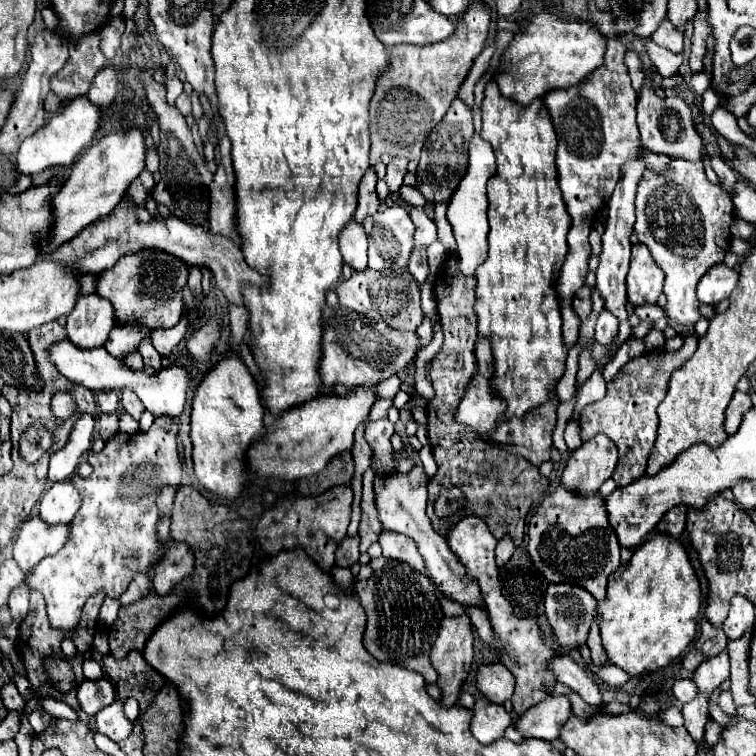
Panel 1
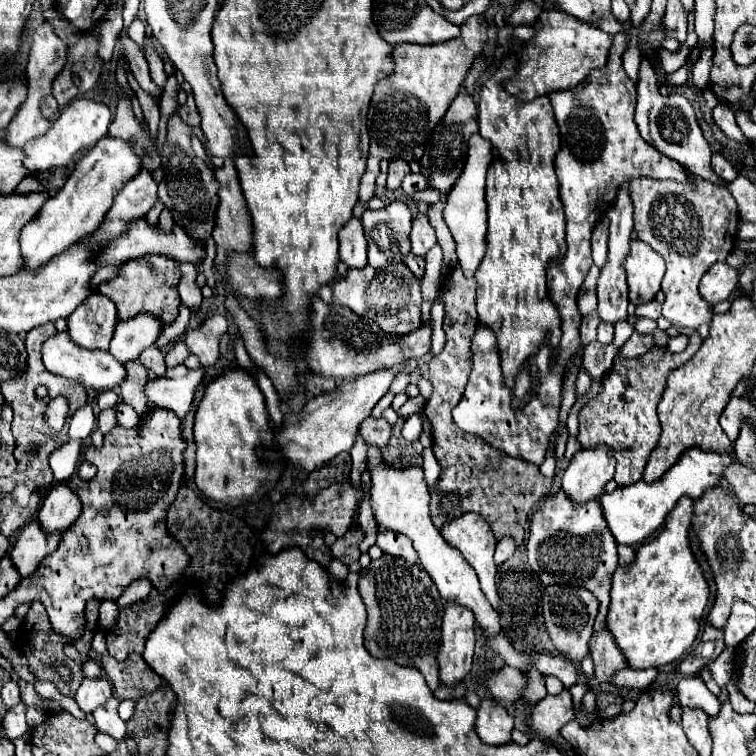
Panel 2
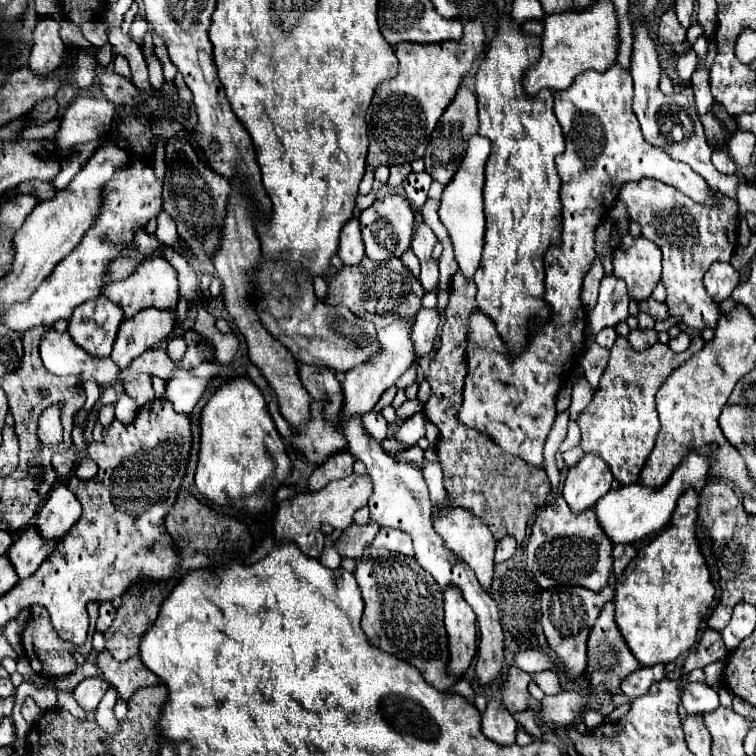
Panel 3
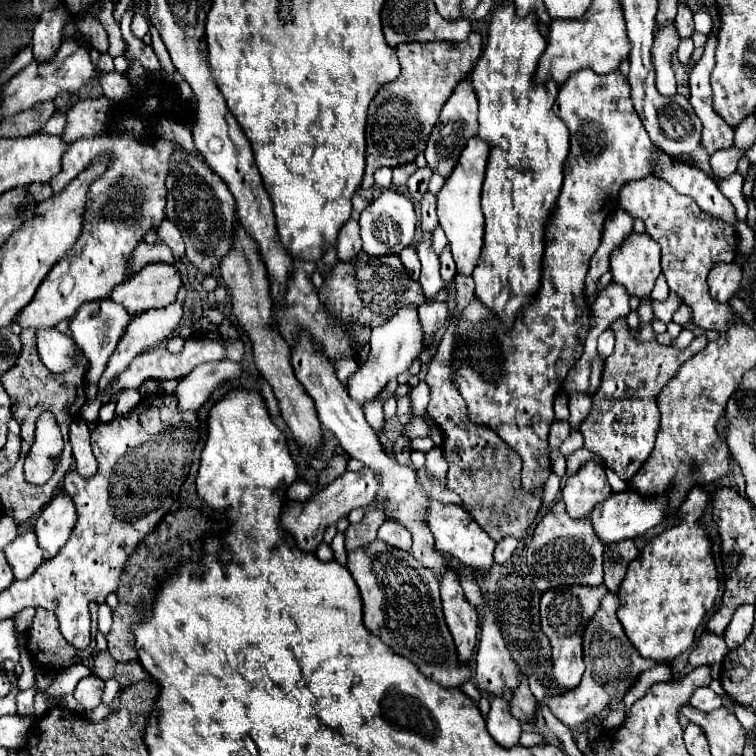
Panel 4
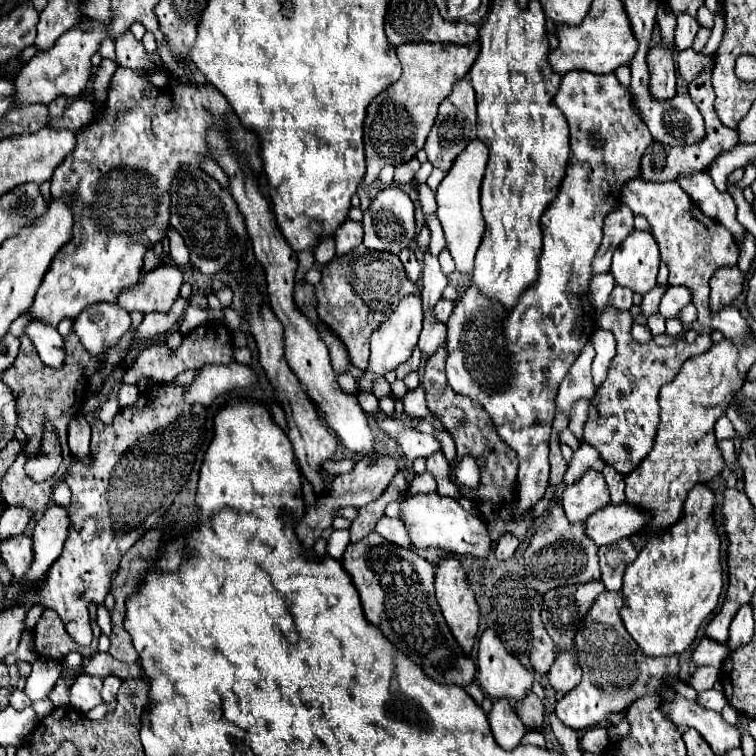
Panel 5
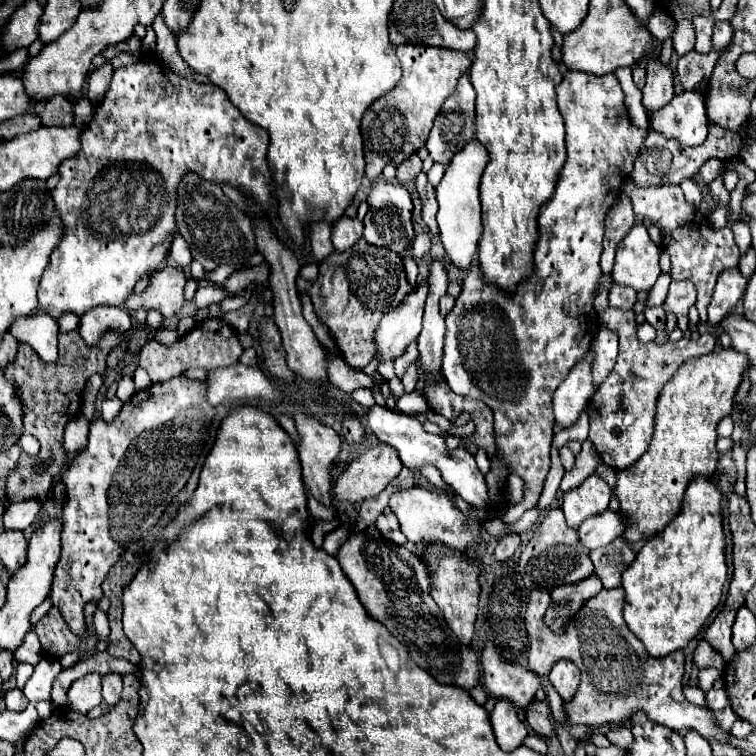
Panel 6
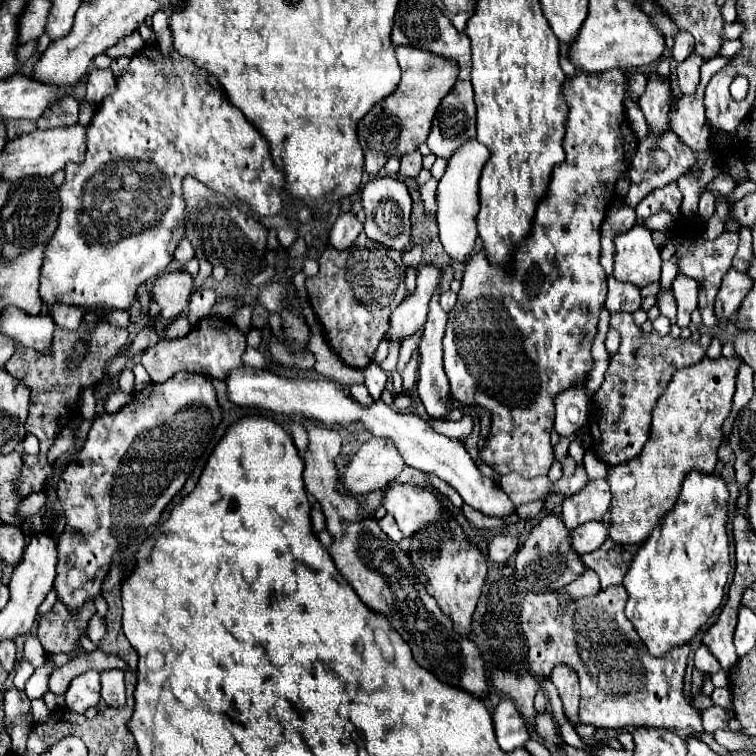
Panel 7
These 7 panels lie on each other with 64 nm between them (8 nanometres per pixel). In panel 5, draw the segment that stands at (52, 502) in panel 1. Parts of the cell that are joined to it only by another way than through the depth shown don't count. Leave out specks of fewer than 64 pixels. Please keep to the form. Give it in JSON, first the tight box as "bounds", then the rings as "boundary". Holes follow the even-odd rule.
{"bounds":[14,506,68,584],"boundary":[[[50,506],[44,516],[36,522],[34,526],[34,562],[28,570],[28,576],[24,576],[24,580],[14,580],[20,584],[38,584],[48,568],[56,562],[56,558],[62,552],[62,546],[68,538],[68,510],[64,506]]]}

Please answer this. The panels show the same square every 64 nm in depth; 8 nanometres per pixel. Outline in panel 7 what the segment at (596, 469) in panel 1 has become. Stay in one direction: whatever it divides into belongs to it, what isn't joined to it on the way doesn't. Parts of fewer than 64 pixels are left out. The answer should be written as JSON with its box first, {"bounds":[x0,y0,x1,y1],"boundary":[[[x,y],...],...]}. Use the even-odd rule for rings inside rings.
{"bounds":[562,480,610,530],"boundary":[[[588,480],[588,484],[562,504],[562,520],[568,530],[588,520],[600,520],[610,508],[610,486],[606,480]]]}

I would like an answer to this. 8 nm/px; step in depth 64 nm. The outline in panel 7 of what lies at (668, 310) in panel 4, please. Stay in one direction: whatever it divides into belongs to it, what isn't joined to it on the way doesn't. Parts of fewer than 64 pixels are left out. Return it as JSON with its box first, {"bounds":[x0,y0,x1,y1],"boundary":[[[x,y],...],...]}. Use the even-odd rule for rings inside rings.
{"bounds":[672,276,698,328],"boundary":[[[676,276],[676,280],[672,282],[672,294],[676,298],[676,306],[678,306],[678,326],[686,328],[690,324],[690,314],[696,308],[696,298],[698,298],[698,284],[696,280],[688,278],[688,276]]]}

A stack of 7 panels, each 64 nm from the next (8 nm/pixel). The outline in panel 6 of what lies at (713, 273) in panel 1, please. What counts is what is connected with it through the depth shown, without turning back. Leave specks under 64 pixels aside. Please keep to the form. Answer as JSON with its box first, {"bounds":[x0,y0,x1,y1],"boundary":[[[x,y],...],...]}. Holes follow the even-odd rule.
{"bounds":[708,268,748,326],"boundary":[[[738,268],[724,270],[718,274],[712,302],[708,306],[708,322],[712,326],[718,324],[732,310],[732,306],[744,296],[746,284],[748,284],[748,280],[740,274]]]}

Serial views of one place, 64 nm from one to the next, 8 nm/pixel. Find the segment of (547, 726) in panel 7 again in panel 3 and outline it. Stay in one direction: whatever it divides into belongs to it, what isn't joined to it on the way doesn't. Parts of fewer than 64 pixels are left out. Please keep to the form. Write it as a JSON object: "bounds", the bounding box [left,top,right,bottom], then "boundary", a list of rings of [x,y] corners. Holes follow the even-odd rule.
{"bounds":[500,666,532,714],"boundary":[[[516,666],[508,668],[506,680],[500,684],[500,692],[502,692],[502,702],[504,706],[514,714],[514,712],[522,712],[528,708],[528,682],[532,680],[532,676],[528,672],[522,672]]]}

